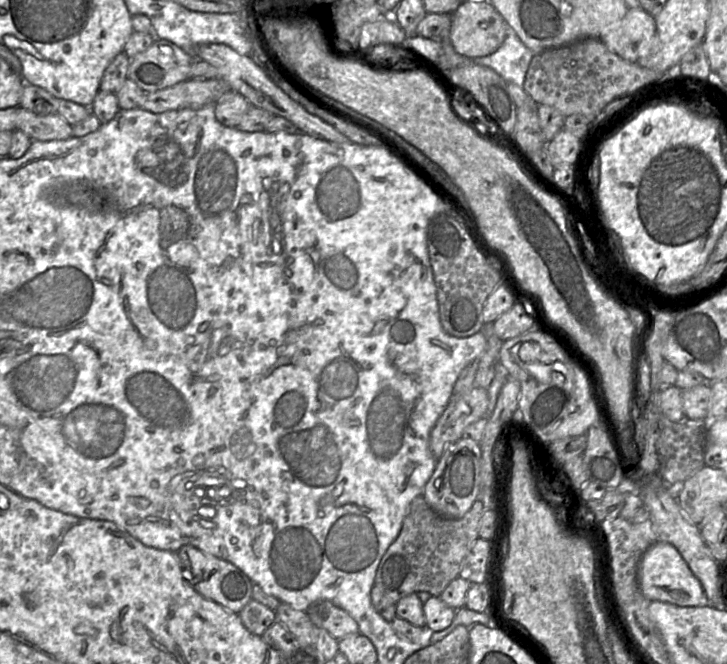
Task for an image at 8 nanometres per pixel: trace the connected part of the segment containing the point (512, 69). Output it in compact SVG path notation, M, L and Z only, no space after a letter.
M509 27L509 33L504 42L494 53L474 58L472 62L493 69L507 83L514 83L519 87L523 87L534 55Z

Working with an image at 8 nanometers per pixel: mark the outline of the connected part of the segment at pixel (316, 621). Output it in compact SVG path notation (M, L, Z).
M328 600L311 603L305 612L315 627L326 630L337 640L359 633L357 622L346 611Z

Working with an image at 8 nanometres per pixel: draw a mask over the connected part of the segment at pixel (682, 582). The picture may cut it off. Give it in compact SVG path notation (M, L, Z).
M657 541L646 550L638 563L637 583L644 597L651 602L667 602L680 607L695 607L705 603L705 593L699 579L679 551L668 542Z

